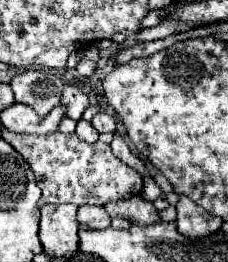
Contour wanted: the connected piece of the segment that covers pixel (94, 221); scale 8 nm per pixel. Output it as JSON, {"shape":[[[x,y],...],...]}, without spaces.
{"shape":[[[94,205],[78,207],[78,223],[80,223],[80,225],[104,229],[104,227],[110,225],[110,221],[112,221],[112,219],[106,215],[106,209],[104,209],[104,207],[94,207]]]}

